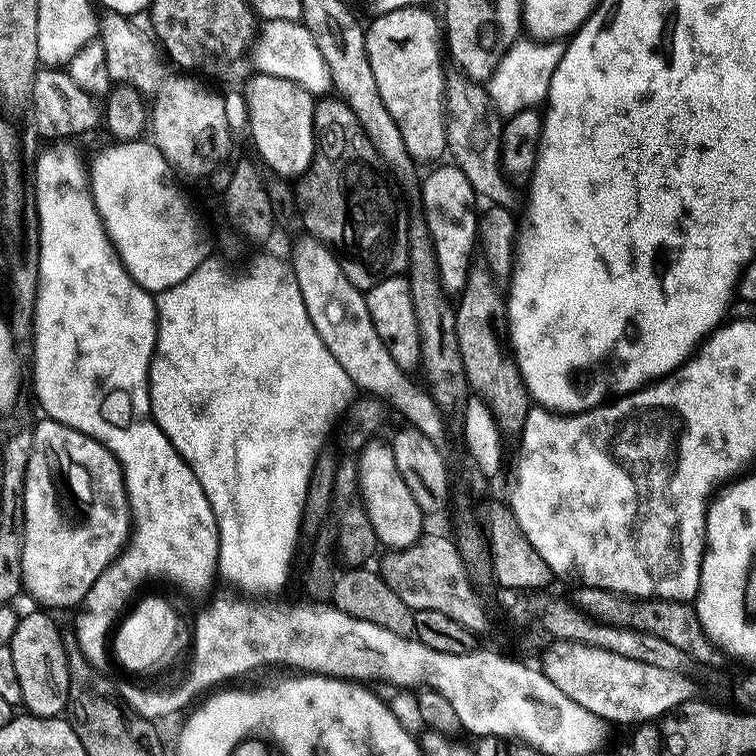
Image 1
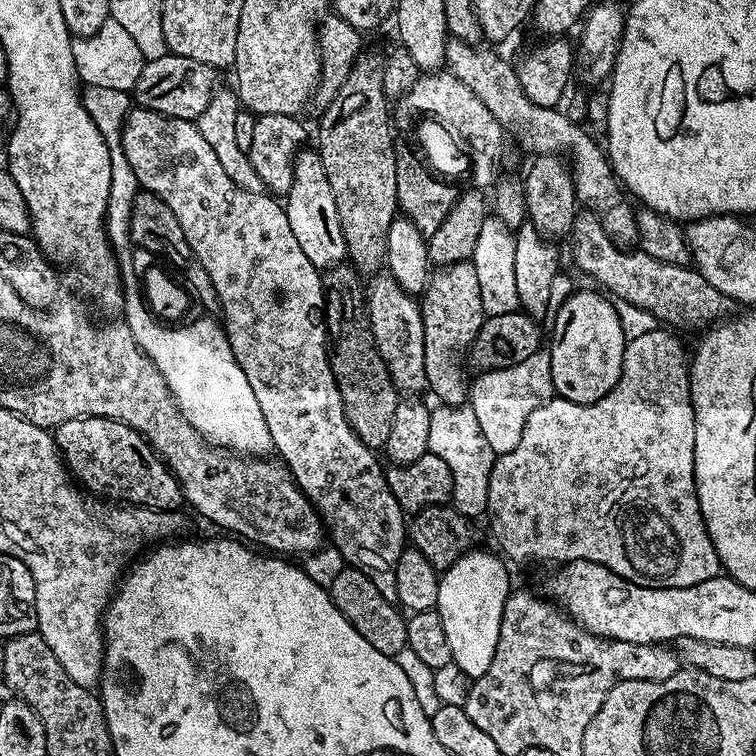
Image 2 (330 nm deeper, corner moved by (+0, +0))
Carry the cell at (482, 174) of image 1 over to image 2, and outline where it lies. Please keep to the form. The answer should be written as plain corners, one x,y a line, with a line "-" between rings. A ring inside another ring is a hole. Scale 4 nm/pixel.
585,215
576,218
570,234
572,260
580,271
604,286
613,297
650,311
657,321
674,326
710,326
737,313
736,300
714,289
695,268
659,262
639,250
634,254
620,252
599,221

